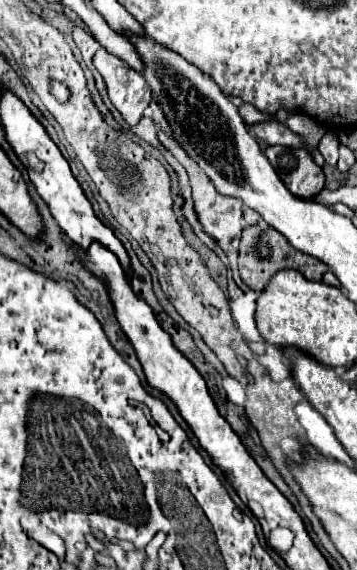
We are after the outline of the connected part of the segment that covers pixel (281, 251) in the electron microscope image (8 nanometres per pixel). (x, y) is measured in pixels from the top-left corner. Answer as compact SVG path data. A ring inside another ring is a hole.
M259 220L255 226L247 226L241 234L241 246L239 246L239 274L241 280L255 292L263 292L265 286L269 284L269 280L273 278L273 274L277 274L279 270L299 270L303 272L309 280L321 282L323 274L327 272L327 266L323 266L323 262L319 262L317 258L311 258L307 254L301 254L299 250L295 250L287 238L283 238L283 234L279 234L275 228L271 228L265 220Z

